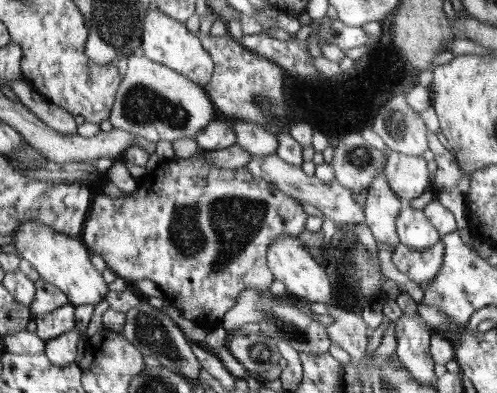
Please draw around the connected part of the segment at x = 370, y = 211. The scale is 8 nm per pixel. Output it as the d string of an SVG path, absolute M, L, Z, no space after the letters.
M379 171L371 185L365 200L364 215L376 242L391 244L395 249L400 240L396 232L397 215L401 212L404 204L389 186L386 176Z

